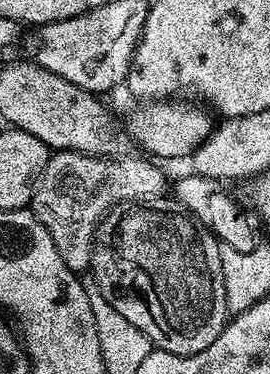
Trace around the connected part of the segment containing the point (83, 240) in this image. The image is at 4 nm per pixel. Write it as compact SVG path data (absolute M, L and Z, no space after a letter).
M57 150L48 157L35 186L29 209L47 229L49 236L53 236L53 244L57 244L57 252L61 252L61 260L65 260L67 267L73 271L90 271L95 230L101 219L117 204L161 198L168 193L169 178L167 182L167 174L159 167L162 165L158 161L147 156L123 157Z

